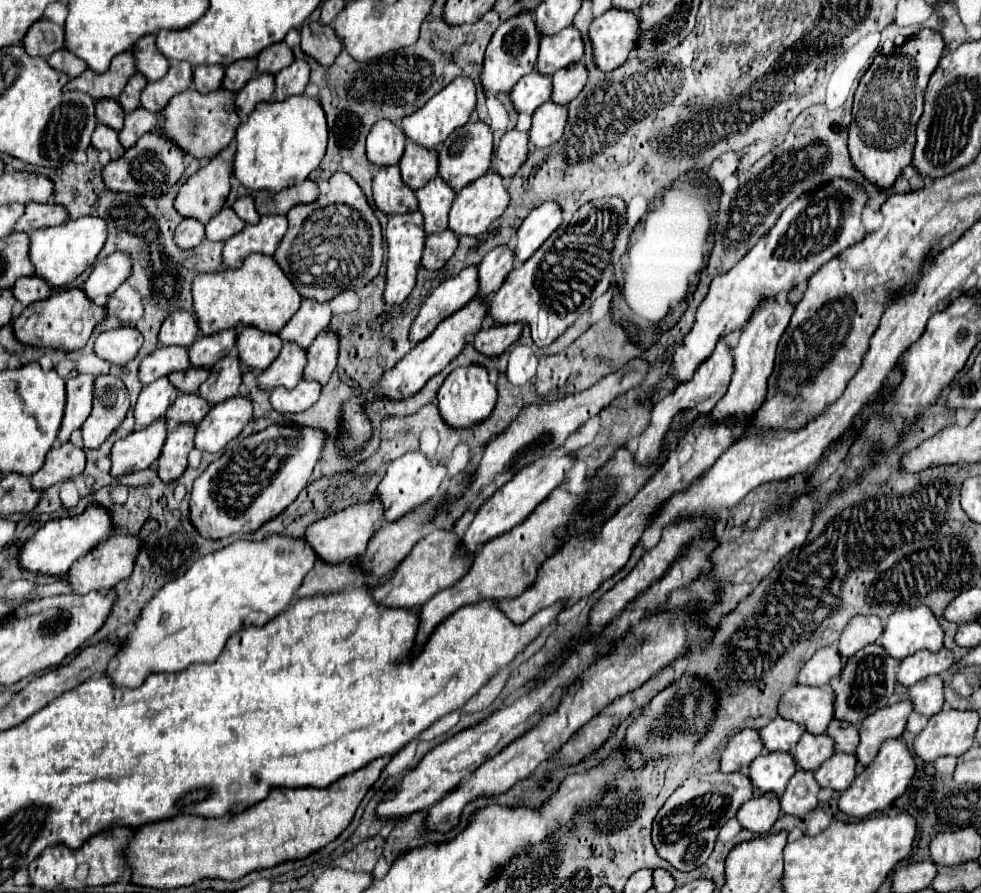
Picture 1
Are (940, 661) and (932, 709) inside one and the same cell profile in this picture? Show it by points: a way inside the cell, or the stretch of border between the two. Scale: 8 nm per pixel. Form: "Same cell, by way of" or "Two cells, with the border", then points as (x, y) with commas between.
Two cells, with the border (909, 688), (912, 685), (915, 685), (916, 683), (922, 681), (922, 679), (926, 679), (926, 677), (942, 675)

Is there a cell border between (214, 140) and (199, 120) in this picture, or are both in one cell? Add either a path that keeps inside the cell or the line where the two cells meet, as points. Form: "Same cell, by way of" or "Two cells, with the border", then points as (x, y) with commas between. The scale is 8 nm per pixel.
Same cell, by way of (205, 133)

